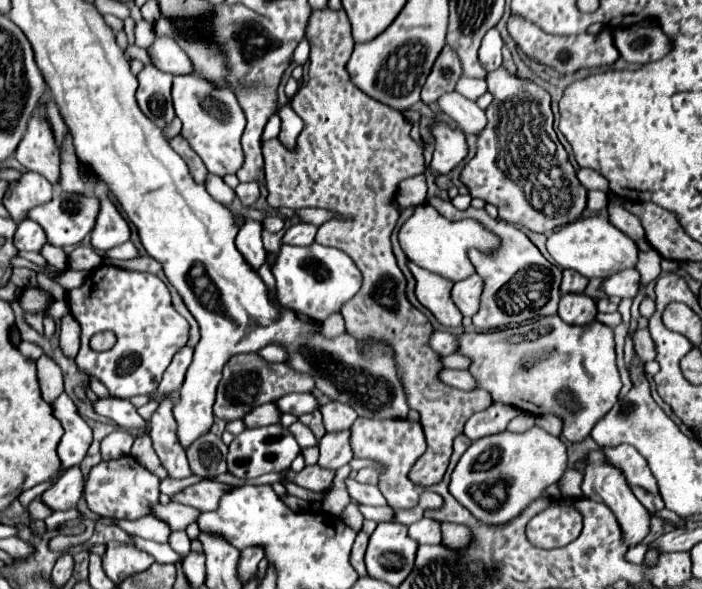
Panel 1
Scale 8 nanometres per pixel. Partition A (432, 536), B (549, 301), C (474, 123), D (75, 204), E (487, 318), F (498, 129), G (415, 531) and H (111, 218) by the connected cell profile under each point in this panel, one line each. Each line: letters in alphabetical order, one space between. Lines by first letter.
A G
B E
C
D
F
H

